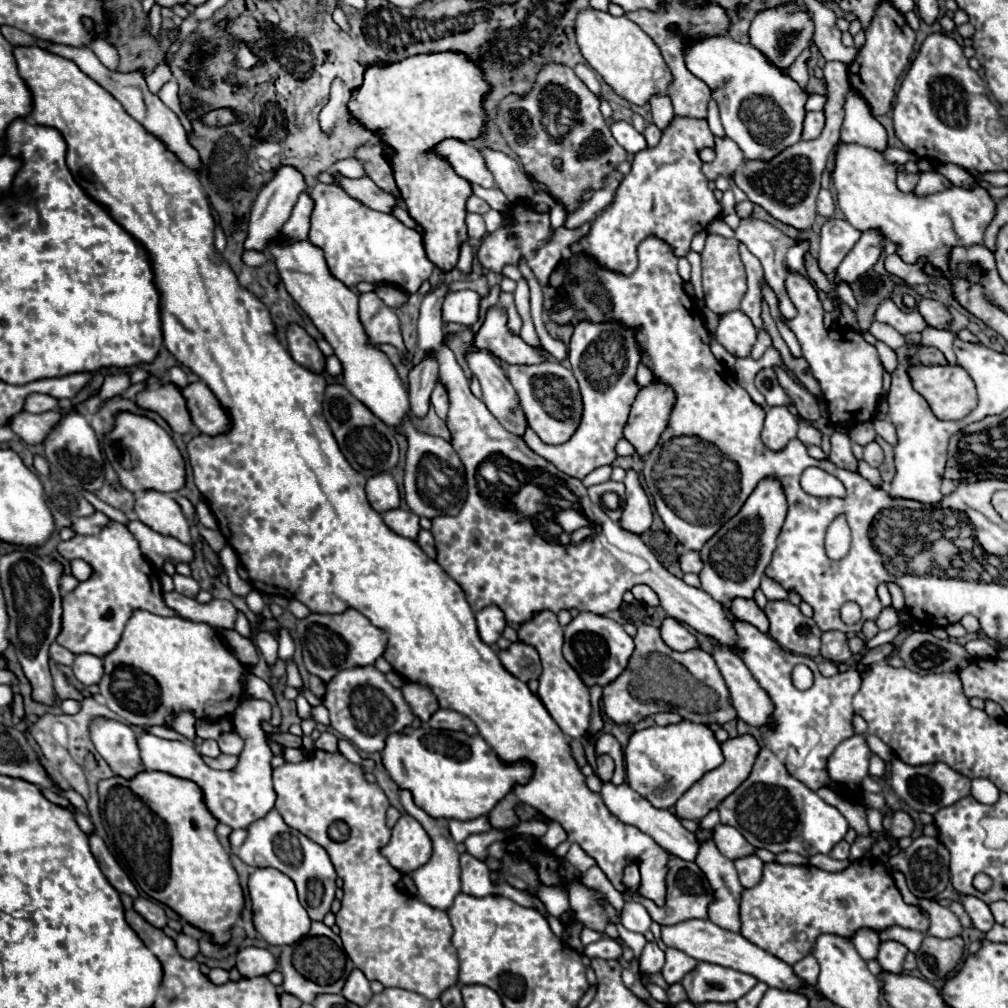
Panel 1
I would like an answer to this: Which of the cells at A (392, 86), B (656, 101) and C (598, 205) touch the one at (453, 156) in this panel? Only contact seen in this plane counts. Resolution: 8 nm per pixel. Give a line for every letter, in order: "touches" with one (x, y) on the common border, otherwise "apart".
A: touches (447, 161)
B: apart
C: apart

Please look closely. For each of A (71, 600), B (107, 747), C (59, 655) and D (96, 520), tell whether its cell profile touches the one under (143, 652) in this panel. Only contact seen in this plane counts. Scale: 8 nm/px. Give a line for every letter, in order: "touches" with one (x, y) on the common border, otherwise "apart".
A: touches (129, 618)
B: touches (128, 724)
C: apart
D: apart

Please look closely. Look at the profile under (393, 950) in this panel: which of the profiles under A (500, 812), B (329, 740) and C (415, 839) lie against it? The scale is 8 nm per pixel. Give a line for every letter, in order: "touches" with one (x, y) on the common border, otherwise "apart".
A: apart
B: touches (327, 751)
C: touches (386, 857)

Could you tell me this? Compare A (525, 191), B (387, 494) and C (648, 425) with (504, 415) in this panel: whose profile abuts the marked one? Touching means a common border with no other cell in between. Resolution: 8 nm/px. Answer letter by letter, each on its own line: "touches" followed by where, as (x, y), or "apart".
A: apart
B: apart
C: apart

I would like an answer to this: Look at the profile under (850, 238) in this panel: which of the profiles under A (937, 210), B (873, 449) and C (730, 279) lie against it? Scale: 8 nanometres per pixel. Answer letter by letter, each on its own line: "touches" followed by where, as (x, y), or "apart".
A: touches (850, 223)
B: apart
C: apart

